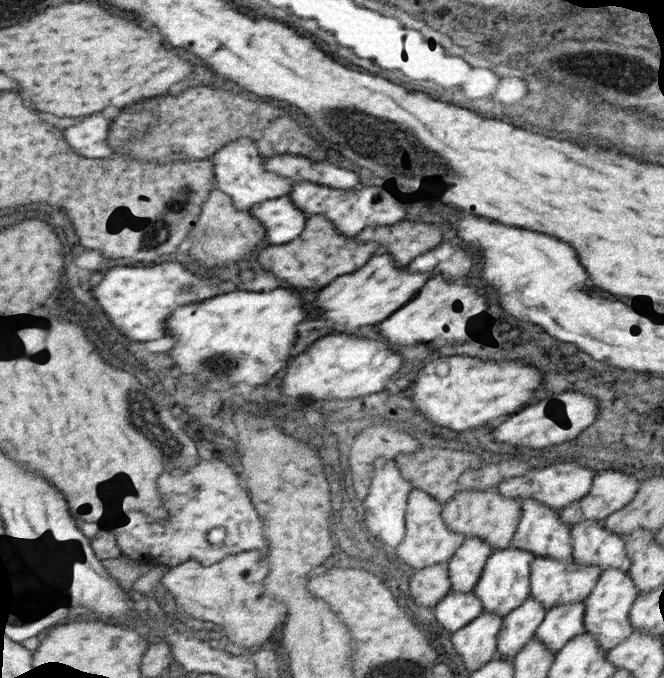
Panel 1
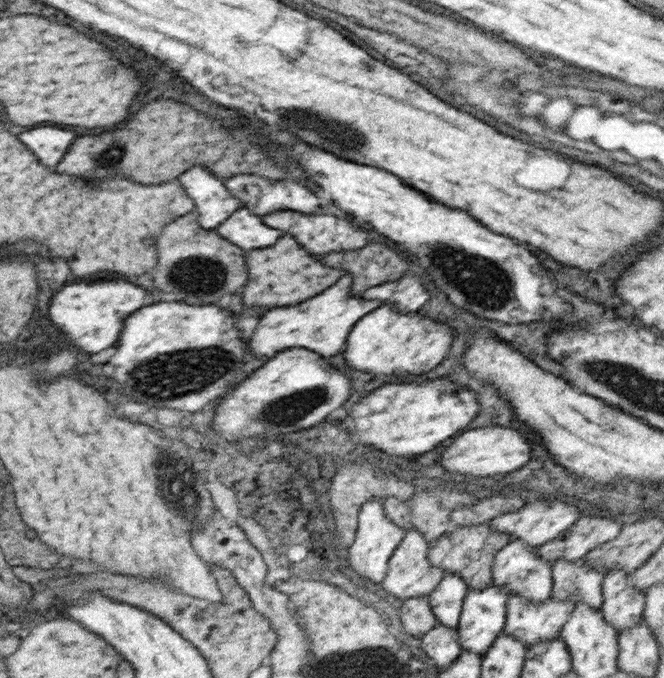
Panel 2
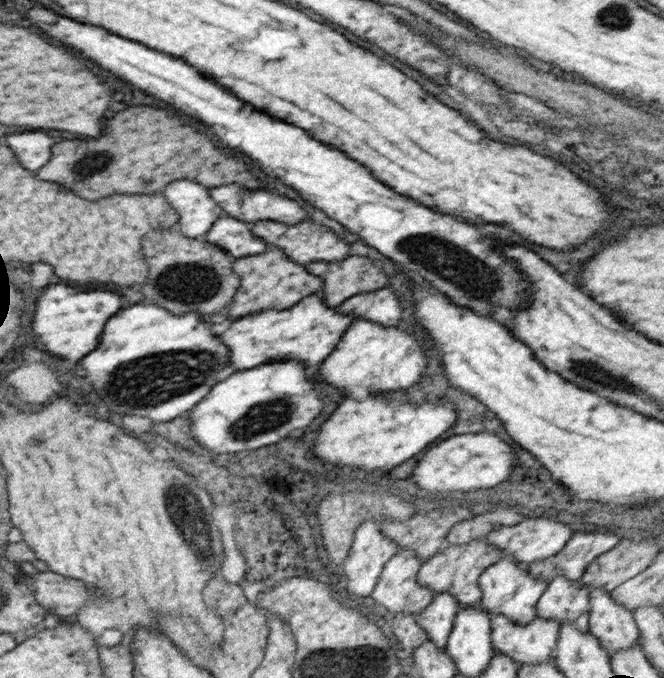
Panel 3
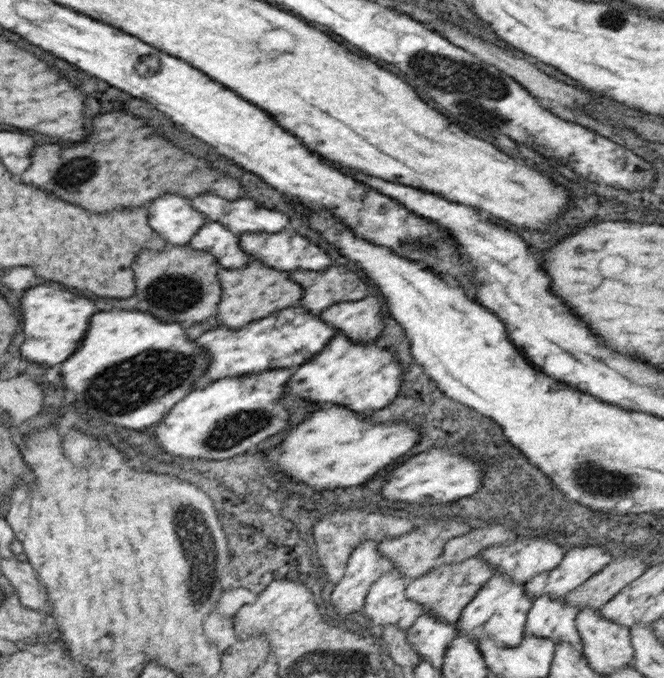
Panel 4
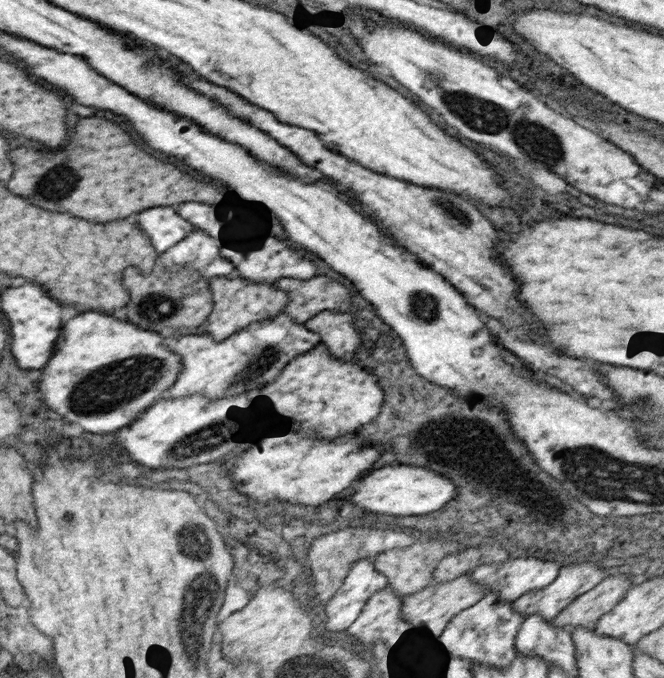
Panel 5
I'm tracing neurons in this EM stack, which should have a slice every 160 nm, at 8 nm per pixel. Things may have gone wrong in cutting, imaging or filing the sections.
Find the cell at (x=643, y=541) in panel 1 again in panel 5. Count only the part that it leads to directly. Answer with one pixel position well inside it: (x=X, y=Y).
(x=603, y=662)

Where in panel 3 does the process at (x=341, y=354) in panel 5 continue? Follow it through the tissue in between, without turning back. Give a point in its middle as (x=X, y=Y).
(x=383, y=307)

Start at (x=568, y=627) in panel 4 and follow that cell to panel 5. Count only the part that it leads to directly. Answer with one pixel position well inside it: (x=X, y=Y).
(x=538, y=638)

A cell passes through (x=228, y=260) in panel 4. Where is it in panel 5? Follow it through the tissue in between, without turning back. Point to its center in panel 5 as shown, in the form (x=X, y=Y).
(x=198, y=251)

